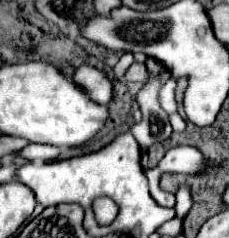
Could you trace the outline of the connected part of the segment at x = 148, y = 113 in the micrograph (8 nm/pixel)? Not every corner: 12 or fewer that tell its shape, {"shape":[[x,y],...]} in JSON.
{"shape":[[149,58],[151,80],[135,98],[143,120],[131,128],[141,150],[169,140],[167,112],[157,104],[163,64]]}

